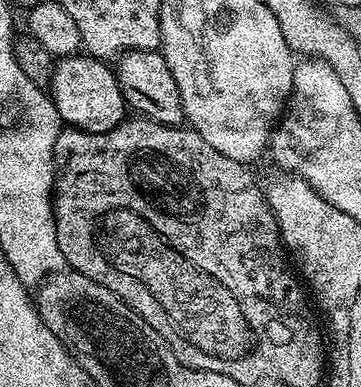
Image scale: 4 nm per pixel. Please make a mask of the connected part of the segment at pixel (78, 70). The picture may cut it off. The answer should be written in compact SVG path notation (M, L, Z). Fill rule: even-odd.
M77 54L57 59L52 66L50 95L61 121L69 128L81 128L83 132L105 132L114 130L114 126L118 126L126 119L124 95L115 71L105 61L98 60L95 56Z

